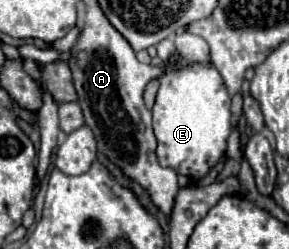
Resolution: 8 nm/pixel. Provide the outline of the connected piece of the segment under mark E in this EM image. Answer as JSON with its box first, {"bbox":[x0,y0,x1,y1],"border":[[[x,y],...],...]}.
{"bbox":[152,61,232,181],"border":[[[212,61],[166,71],[160,77],[160,89],[152,107],[152,127],[158,141],[156,157],[160,165],[192,181],[206,177],[226,153],[226,141],[232,131],[230,117],[230,95]]]}

